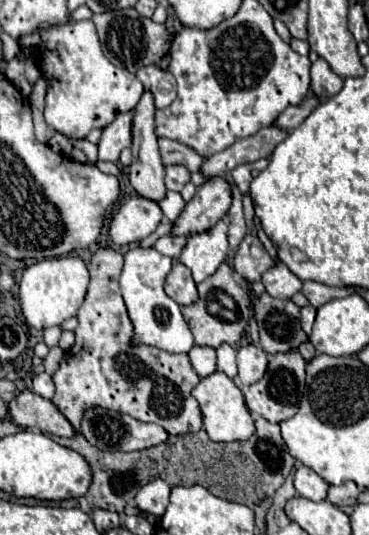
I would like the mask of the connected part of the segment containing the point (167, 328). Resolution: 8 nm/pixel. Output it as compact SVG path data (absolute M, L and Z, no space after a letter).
M132 247L124 255L124 269L120 275L120 291L128 307L130 321L134 325L134 343L156 345L170 353L188 353L194 345L194 337L180 313L180 305L164 293L164 279L170 273L174 261L154 247Z

